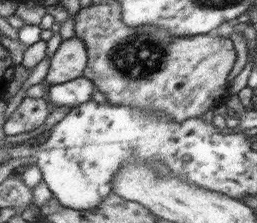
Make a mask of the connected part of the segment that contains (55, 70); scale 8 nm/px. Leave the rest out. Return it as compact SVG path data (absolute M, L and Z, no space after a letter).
M77 38L62 40L52 57L52 63L45 83L61 84L82 76L85 69L85 48Z

